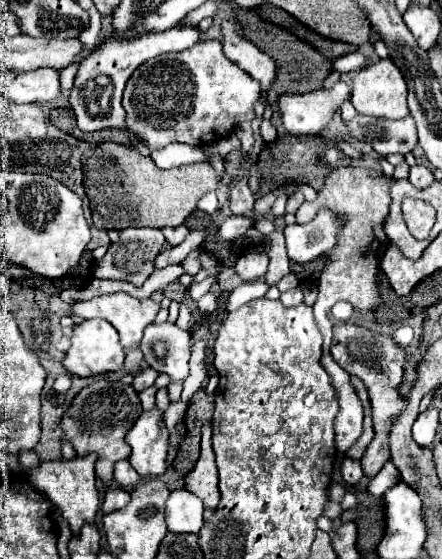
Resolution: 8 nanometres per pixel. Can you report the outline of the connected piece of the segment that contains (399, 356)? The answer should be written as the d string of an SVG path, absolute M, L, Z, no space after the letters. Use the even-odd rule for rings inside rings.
M338 322L334 324L334 338L330 352L334 360L348 372L358 376L370 394L370 404L372 404L372 420L374 420L374 440L370 442L366 454L362 456L362 468L366 476L376 476L382 466L390 460L390 446L388 446L388 434L392 428L392 422L396 416L402 414L404 406L404 396L400 394L400 384L404 380L404 360L406 360L406 350L398 346L390 334L374 332L358 324L350 322Z

